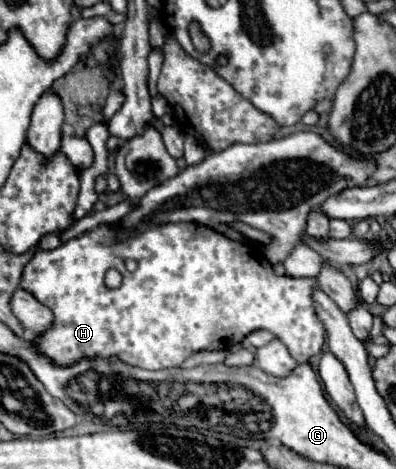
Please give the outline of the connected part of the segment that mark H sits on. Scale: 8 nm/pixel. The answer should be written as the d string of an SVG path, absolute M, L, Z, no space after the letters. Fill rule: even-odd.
M178 222L178 224L164 224L156 230L148 230L144 234L138 234L134 238L128 238L126 242L116 242L114 240L114 230L104 224L100 228L96 228L94 232L88 232L84 234L82 238L74 238L58 248L54 248L52 252L36 252L34 258L28 262L28 266L24 268L24 276L22 276L22 286L24 290L28 290L30 294L34 294L44 306L48 306L54 314L54 322L48 330L44 330L42 334L32 334L32 342L36 346L36 352L40 352L42 356L46 356L48 360L52 360L56 366L72 366L84 358L92 358L92 356L102 356L106 360L112 360L112 358L118 358L120 362L124 364L130 364L130 366L138 366L138 368L144 368L144 370L162 370L162 368L174 368L174 366L180 366L188 356L196 354L196 352L202 352L202 350L228 350L232 348L234 344L242 342L250 332L254 330L268 330L272 332L278 340L284 342L284 346L288 348L290 356L302 364L302 362L308 362L312 356L320 354L322 352L322 346L324 346L324 326L322 322L316 318L316 312L312 308L312 290L318 286L316 284L316 278L290 278L290 276L276 276L274 270L272 270L272 264L262 256L260 250L248 246L248 244L242 244L242 242L236 242L236 240L230 240L226 238L224 234L218 234L214 232L212 228L208 226L202 226L202 224L194 224L194 222ZM126 260L134 260L138 266L134 272L126 270L124 262ZM108 268L116 268L120 274L122 274L122 284L118 288L108 288L104 284L104 274Z

